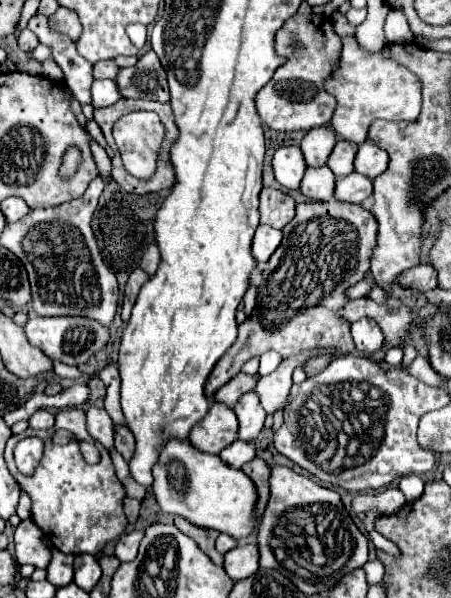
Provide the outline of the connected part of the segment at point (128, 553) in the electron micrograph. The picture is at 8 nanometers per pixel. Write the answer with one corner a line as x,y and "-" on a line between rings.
134,530
121,536
115,546
115,557
117,557
121,563
133,561
133,559
137,557
137,549
139,549
143,537
143,530

